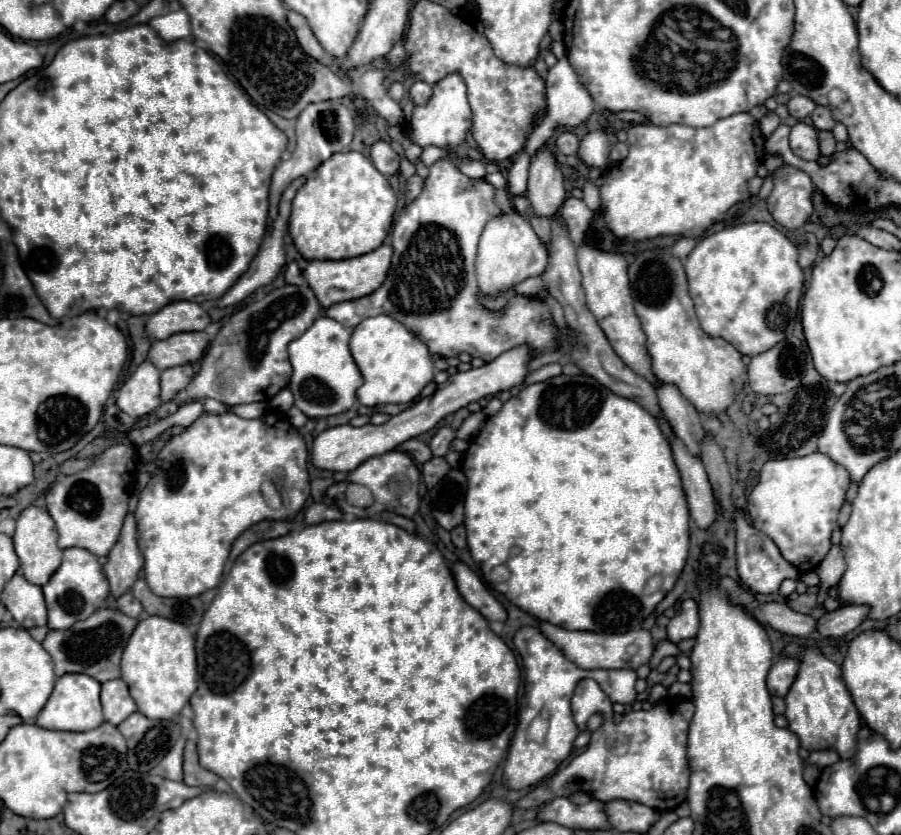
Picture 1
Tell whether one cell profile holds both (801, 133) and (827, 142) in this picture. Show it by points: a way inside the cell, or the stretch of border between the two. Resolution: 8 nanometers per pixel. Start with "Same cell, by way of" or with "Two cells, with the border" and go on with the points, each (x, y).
Two cells, with the border (819, 131), (818, 142), (819, 151), (821, 155)

